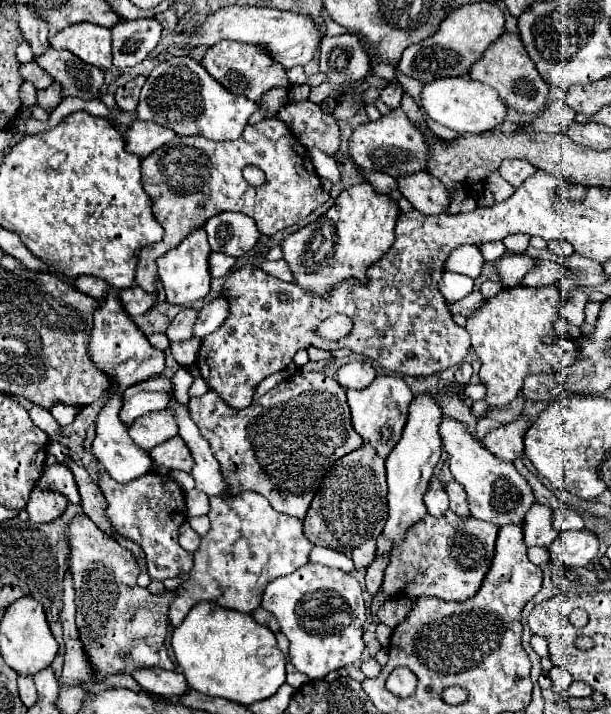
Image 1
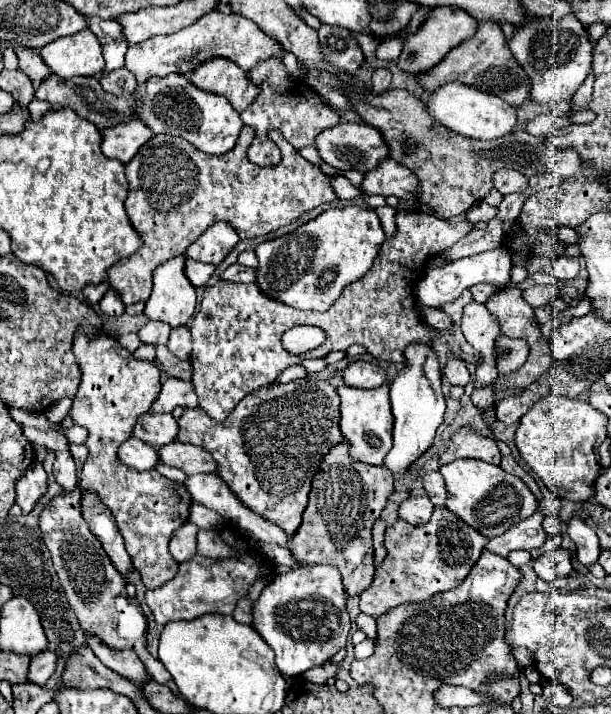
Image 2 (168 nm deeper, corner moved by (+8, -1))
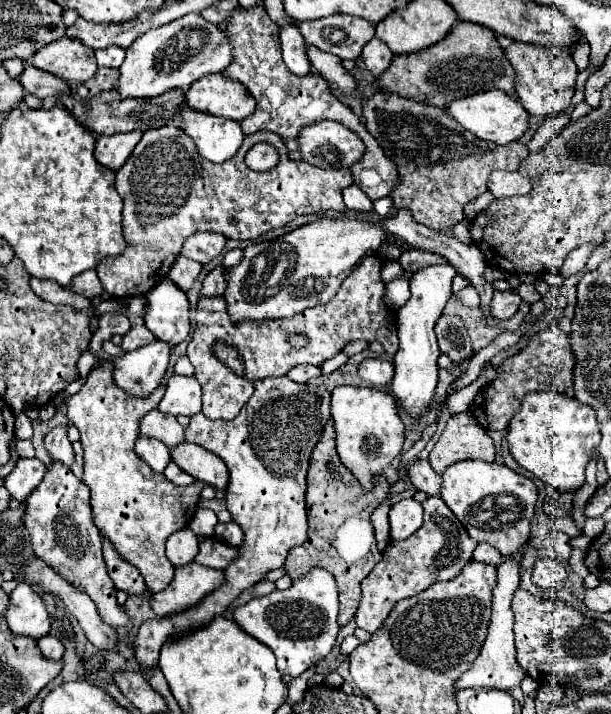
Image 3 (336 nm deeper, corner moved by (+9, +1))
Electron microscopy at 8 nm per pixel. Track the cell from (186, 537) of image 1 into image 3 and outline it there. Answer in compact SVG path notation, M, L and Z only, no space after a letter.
M183 528L179 532L175 532L173 536L169 536L167 540L167 558L175 564L175 566L183 566L193 562L193 558L199 552L199 538L193 536L193 532L189 532L189 528Z

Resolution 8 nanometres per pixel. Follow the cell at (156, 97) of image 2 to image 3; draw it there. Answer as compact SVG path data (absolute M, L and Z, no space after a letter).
M181 106L175 122L181 120L181 130L189 134L203 158L211 162L225 162L237 154L243 144L243 130L239 122L219 116L201 116L201 112Z

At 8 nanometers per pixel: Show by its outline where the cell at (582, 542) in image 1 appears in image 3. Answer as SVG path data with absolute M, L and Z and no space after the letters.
M539 558L533 566L533 576L531 582L535 586L539 586L541 590L551 590L555 588L559 582L563 582L567 578L567 570L559 560L551 560L551 558Z

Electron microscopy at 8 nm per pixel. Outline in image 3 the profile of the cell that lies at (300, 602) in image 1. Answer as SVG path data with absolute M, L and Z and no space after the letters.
M313 568L313 572L293 582L289 590L275 590L269 596L253 598L247 604L237 606L233 620L243 632L273 650L281 674L297 678L331 652L339 632L337 612L339 602L333 576L321 568Z

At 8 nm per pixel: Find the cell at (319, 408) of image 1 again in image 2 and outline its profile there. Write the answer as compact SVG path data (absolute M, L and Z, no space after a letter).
M302 378L254 390L224 422L210 418L198 406L186 408L178 420L178 440L208 450L216 462L216 474L246 506L294 534L322 458L344 440L338 422L336 388L326 380Z

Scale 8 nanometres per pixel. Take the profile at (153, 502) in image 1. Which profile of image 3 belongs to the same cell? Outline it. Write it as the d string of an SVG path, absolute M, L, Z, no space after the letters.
M99 362L99 366L89 372L81 390L65 400L67 418L81 432L85 450L83 482L91 488L93 522L121 558L141 572L149 592L155 594L167 588L175 570L165 556L165 542L173 532L189 526L189 520L197 512L203 484L193 482L191 486L175 486L137 456L135 440L139 438L139 422L149 410L159 406L165 390L159 386L153 396L133 400L113 384L111 370L111 362Z

